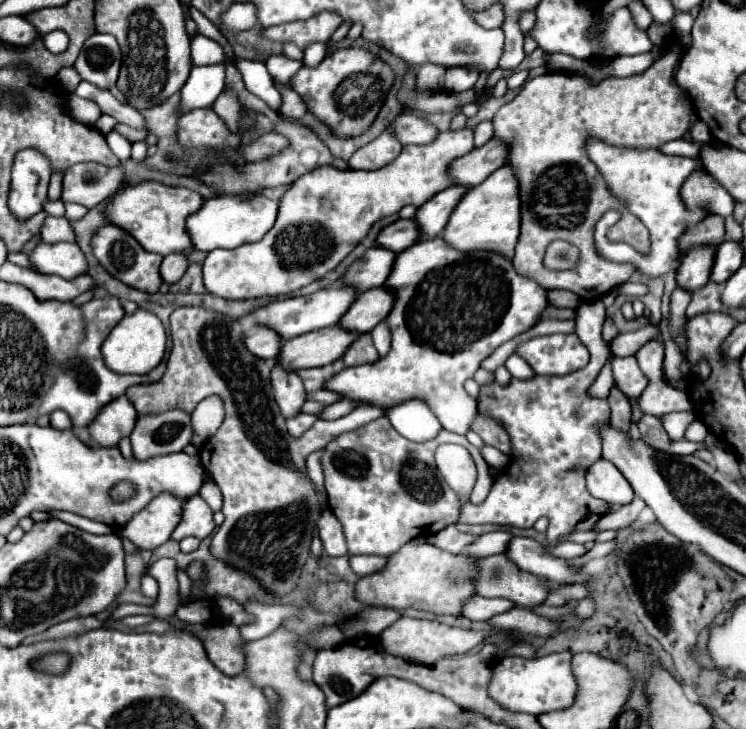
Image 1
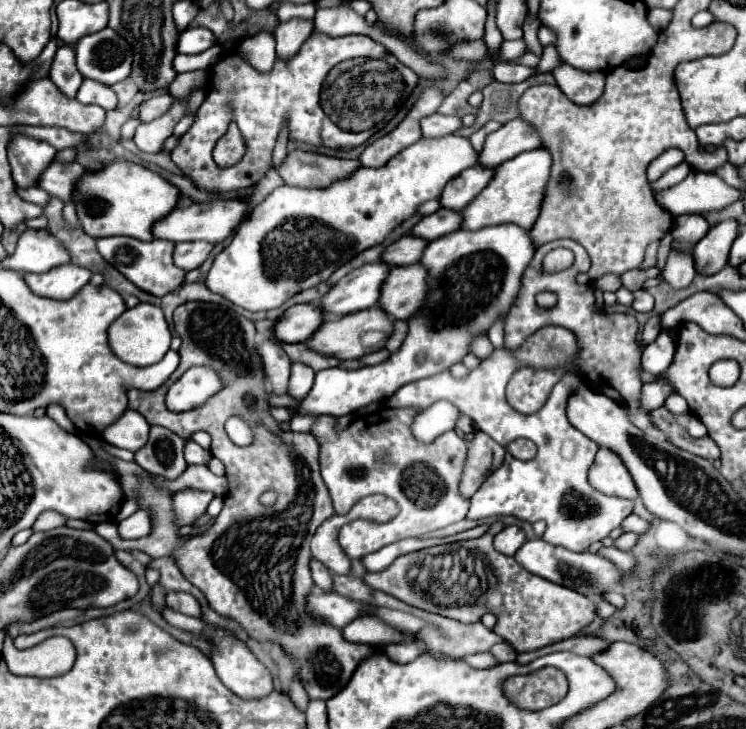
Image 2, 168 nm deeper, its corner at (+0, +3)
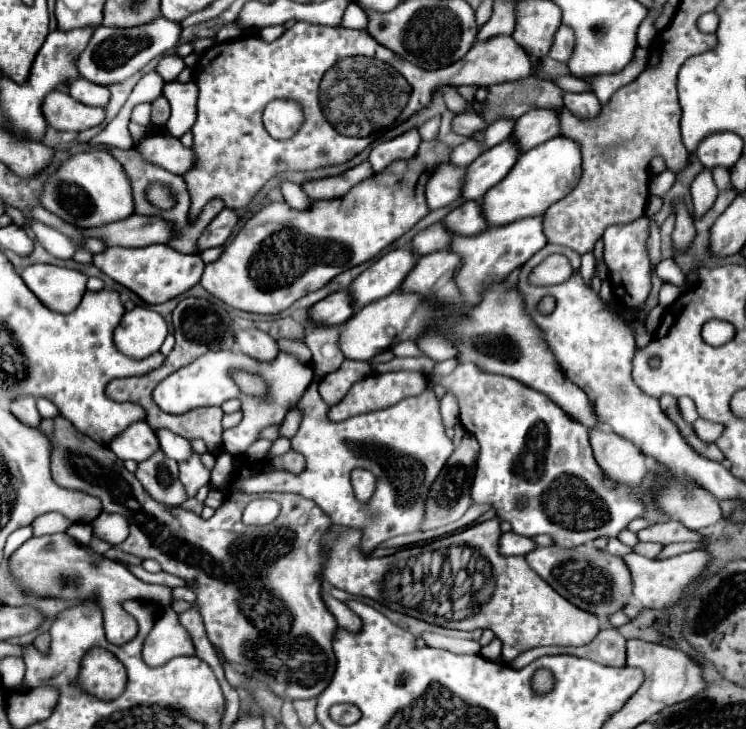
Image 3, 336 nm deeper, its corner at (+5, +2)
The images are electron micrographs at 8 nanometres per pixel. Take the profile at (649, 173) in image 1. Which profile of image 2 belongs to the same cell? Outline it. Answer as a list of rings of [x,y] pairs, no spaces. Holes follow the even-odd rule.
[[[682,162],[682,164],[678,164],[678,166],[670,168],[658,182],[654,182],[654,184],[652,184],[652,190],[658,192],[658,190],[666,190],[666,188],[670,188],[670,186],[676,186],[678,182],[682,182],[682,180],[688,176],[688,172],[690,172],[690,166],[688,166],[686,162]]]

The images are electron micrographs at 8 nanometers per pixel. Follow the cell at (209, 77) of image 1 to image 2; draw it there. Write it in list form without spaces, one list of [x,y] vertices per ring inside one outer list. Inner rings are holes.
[[[196,90],[194,96],[192,96],[192,100],[174,100],[172,108],[164,116],[156,118],[154,122],[140,124],[136,128],[134,144],[142,152],[148,152],[148,154],[160,154],[160,152],[164,152],[164,142],[166,142],[166,138],[172,136],[174,126],[178,124],[178,120],[182,116],[186,116],[186,112],[190,112],[190,108],[192,108],[192,112],[196,112],[198,106],[202,104],[204,96],[206,96],[206,90],[202,90],[202,92]]]

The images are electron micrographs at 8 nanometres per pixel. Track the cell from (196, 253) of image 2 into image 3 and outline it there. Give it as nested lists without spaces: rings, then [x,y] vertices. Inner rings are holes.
[[[223,209],[203,231],[203,235],[199,237],[197,241],[197,251],[205,251],[205,249],[211,249],[211,247],[221,247],[227,237],[231,235],[235,223],[237,223],[237,215],[233,213],[233,209]]]

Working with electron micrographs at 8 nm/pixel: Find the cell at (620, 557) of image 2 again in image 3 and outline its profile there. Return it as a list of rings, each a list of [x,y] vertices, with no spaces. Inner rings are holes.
[[[691,551],[691,553],[681,553],[669,559],[647,559],[637,553],[627,553],[621,559],[629,567],[629,573],[633,579],[633,595],[641,601],[641,605],[649,609],[663,609],[667,605],[677,603],[683,597],[683,589],[703,573],[709,561],[709,555],[703,551]]]

